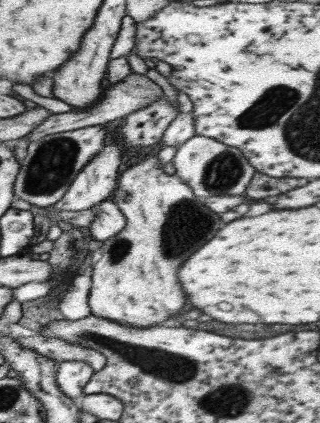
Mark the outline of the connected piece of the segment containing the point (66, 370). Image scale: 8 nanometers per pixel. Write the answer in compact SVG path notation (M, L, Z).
M62 362L56 367L54 382L66 397L82 395L82 388L89 383L94 372L84 362Z

